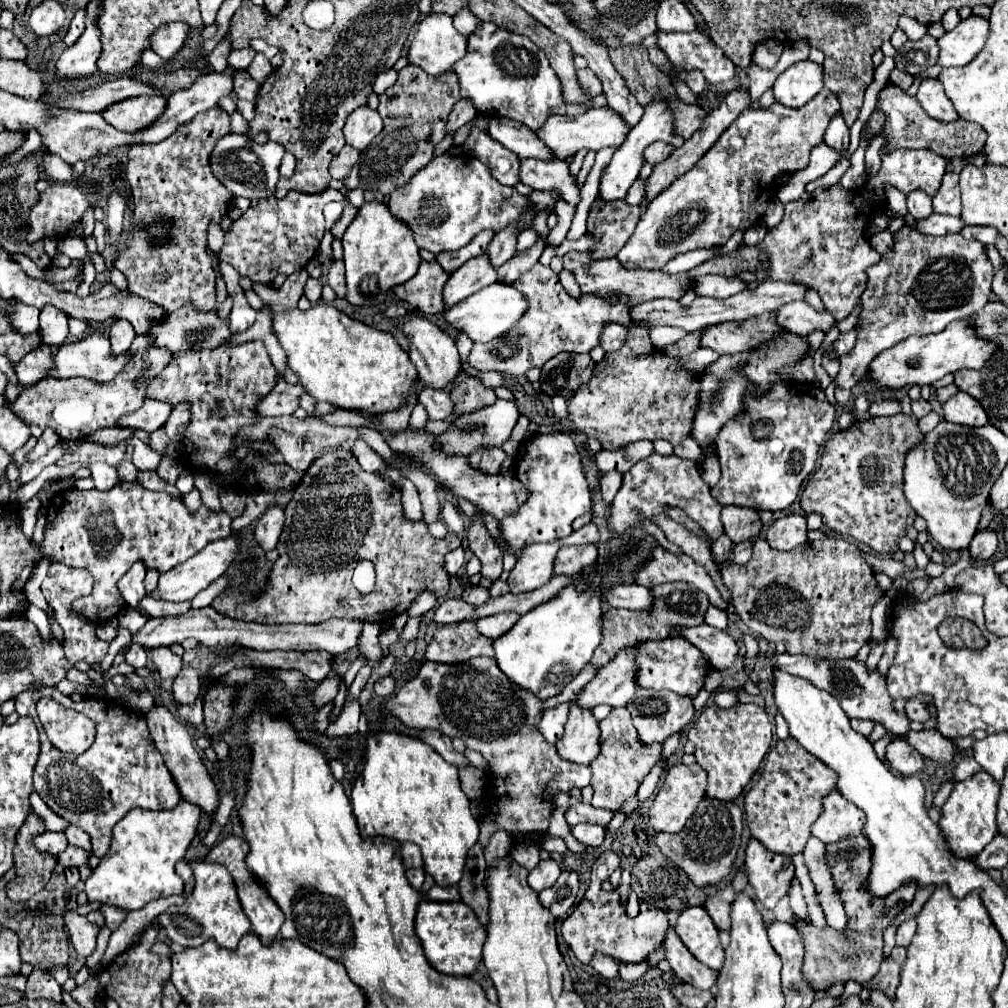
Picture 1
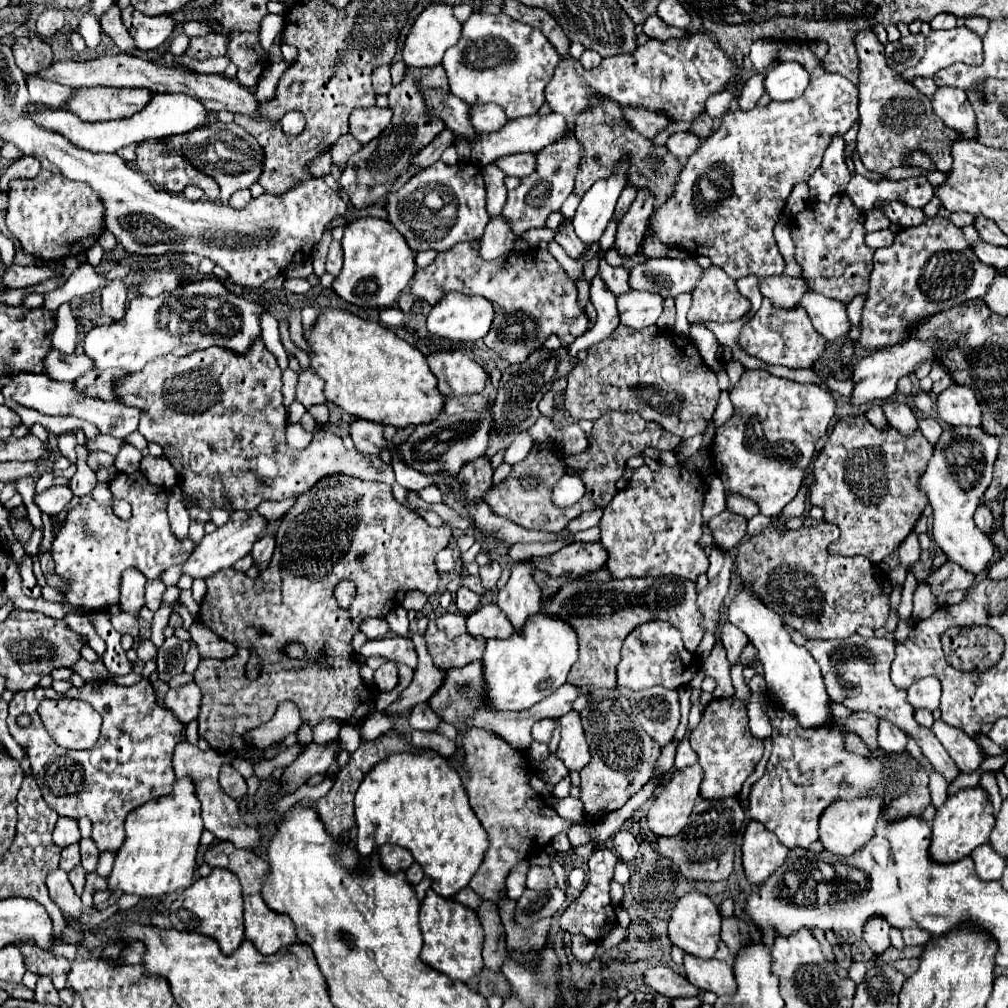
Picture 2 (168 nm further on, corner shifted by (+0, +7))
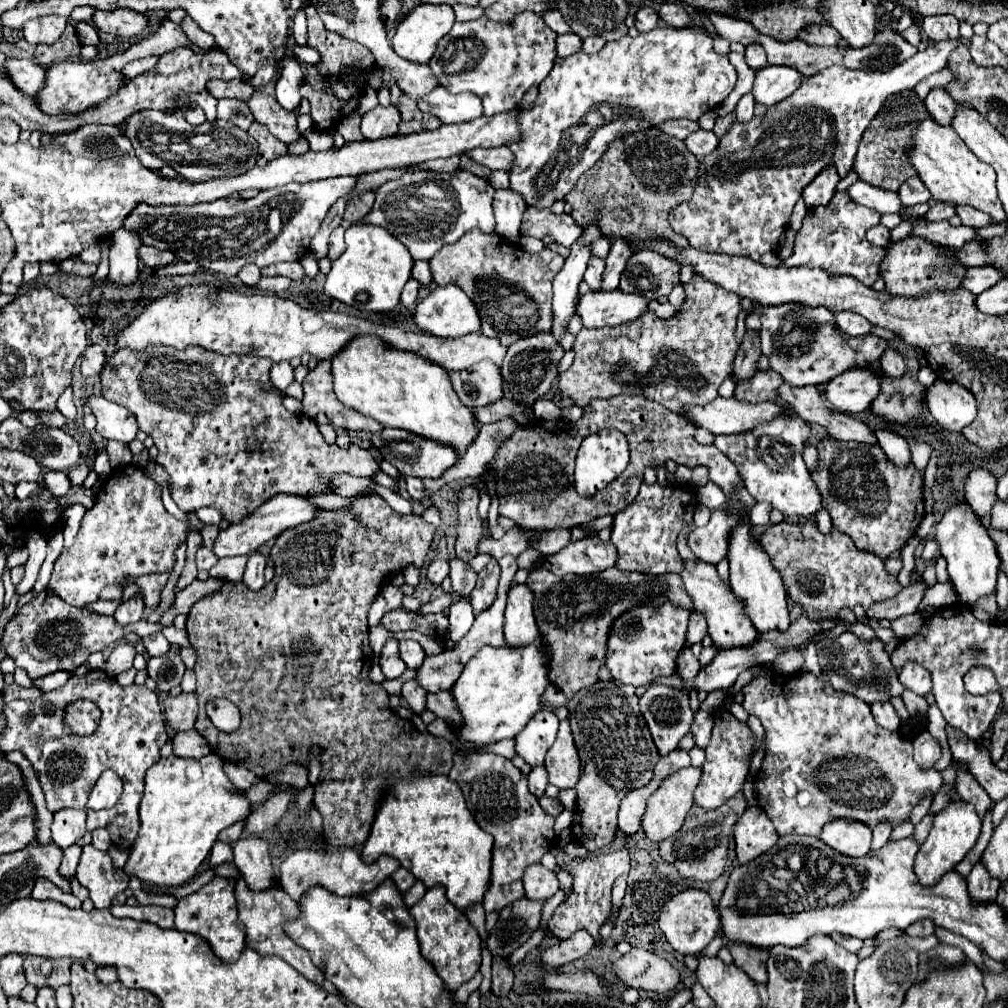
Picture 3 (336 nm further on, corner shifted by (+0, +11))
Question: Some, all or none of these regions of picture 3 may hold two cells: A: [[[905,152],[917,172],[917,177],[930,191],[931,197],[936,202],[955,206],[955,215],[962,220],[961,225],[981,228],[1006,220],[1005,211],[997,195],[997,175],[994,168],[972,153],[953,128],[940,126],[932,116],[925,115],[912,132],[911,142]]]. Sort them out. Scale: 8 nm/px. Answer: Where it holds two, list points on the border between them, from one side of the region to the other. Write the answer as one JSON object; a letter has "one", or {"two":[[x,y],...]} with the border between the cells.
{"A":{"two":[[955,206],[971,205],[985,212],[993,221]]}}

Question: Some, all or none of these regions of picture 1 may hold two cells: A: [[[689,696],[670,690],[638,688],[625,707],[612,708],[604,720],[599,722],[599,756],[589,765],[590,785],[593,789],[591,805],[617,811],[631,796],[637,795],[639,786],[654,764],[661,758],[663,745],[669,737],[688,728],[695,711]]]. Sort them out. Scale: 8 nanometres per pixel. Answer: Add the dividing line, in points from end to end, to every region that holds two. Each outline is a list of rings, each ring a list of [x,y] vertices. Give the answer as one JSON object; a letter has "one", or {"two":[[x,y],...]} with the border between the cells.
{"A":{"two":[[625,707],[630,714],[631,723],[637,735],[645,743],[659,742],[663,744]]}}

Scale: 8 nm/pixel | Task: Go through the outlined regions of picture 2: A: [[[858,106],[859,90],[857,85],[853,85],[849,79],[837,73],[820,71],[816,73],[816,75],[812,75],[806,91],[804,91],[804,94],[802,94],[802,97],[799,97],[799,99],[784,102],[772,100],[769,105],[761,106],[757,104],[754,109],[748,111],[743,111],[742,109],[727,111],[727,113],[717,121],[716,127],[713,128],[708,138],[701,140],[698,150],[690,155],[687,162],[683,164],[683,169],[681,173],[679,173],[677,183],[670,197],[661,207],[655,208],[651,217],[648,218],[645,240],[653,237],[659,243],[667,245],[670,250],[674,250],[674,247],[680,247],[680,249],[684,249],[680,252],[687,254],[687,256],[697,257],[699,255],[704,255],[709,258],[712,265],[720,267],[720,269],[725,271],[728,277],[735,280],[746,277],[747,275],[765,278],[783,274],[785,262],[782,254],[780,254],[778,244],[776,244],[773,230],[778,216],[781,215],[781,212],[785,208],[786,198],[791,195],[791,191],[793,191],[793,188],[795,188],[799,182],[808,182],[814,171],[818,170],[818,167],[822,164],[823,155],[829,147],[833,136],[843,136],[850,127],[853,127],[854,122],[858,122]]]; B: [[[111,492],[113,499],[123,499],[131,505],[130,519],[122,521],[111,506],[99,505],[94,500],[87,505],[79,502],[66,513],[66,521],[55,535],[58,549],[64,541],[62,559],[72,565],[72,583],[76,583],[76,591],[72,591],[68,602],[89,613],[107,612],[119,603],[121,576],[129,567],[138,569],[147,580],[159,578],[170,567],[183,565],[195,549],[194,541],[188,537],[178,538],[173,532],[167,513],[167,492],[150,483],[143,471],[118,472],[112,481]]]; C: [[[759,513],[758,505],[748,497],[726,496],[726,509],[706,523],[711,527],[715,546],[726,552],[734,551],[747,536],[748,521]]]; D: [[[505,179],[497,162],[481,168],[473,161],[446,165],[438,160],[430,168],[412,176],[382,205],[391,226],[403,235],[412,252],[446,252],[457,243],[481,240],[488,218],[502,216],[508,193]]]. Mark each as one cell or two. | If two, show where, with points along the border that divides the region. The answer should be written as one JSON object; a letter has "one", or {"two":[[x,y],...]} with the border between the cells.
{"A":"one","B":"one","C":{"two":[[726,508],[738,514],[749,519]]},"D":{"two":[[481,168],[486,191],[485,211],[488,217]]}}

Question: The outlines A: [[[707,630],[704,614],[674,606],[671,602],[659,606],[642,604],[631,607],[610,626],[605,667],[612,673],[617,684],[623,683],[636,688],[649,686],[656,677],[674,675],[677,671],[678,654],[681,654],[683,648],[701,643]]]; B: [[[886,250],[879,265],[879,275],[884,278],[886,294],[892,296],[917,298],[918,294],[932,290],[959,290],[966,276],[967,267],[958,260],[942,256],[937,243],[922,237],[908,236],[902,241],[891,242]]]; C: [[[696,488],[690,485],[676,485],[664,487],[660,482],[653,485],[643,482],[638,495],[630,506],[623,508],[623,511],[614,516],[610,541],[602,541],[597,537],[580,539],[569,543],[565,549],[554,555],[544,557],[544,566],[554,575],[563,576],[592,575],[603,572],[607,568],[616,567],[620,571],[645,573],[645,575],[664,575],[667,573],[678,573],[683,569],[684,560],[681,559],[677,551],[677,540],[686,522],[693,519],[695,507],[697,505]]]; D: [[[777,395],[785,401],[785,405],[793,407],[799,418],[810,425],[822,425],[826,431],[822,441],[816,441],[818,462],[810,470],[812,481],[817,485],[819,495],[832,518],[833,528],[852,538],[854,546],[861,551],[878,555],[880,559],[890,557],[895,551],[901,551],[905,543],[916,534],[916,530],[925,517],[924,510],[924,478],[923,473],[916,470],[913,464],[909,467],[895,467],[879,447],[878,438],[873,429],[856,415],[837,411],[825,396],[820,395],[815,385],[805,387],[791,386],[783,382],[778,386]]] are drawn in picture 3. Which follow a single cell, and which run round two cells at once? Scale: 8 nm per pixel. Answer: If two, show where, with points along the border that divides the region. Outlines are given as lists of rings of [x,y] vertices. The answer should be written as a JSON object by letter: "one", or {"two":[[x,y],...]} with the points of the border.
{"A":{"two":[[692,611],[689,615],[685,631],[685,647]]},"B":"one","C":{"two":[[610,540],[617,553],[615,566]]},"D":{"two":[[825,434],[839,440],[853,440],[878,446]]}}

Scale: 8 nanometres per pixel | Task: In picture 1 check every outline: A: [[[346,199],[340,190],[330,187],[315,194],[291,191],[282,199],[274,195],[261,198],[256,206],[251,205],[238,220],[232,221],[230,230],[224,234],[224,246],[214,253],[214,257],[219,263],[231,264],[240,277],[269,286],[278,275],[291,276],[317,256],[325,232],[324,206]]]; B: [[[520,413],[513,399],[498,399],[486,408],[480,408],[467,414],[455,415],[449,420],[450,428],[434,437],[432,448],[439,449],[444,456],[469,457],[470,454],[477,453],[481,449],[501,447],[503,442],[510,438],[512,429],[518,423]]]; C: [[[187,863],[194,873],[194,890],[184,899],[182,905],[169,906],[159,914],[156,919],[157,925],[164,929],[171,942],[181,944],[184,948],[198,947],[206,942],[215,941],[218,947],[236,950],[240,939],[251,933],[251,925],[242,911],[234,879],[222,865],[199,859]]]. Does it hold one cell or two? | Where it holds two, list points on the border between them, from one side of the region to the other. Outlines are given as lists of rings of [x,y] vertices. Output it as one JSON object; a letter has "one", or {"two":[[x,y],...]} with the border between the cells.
{"A":"one","B":"one","C":"one"}

